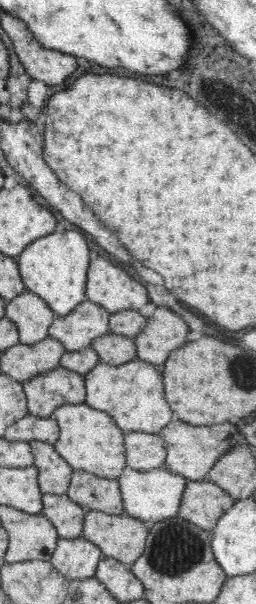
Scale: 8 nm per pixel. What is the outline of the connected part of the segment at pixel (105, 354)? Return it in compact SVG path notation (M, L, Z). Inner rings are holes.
M107 333L92 340L91 348L97 353L99 363L126 364L137 360L136 343L133 337Z

